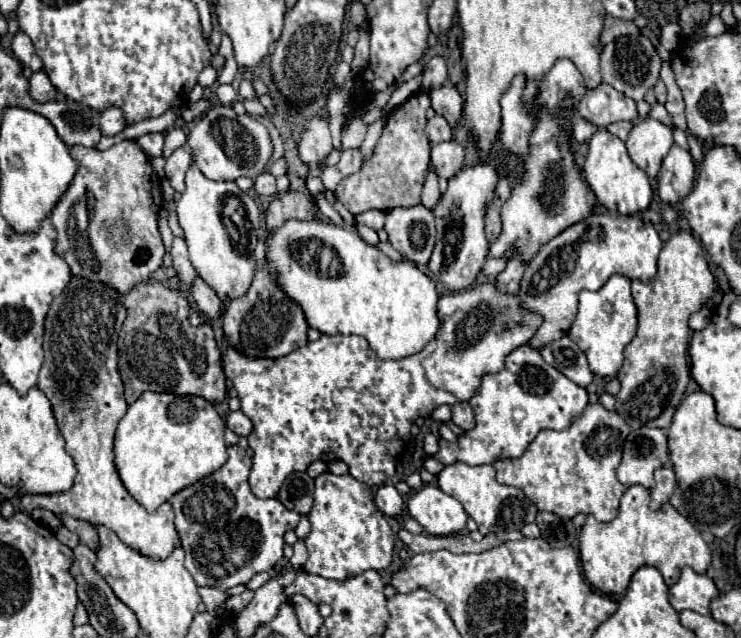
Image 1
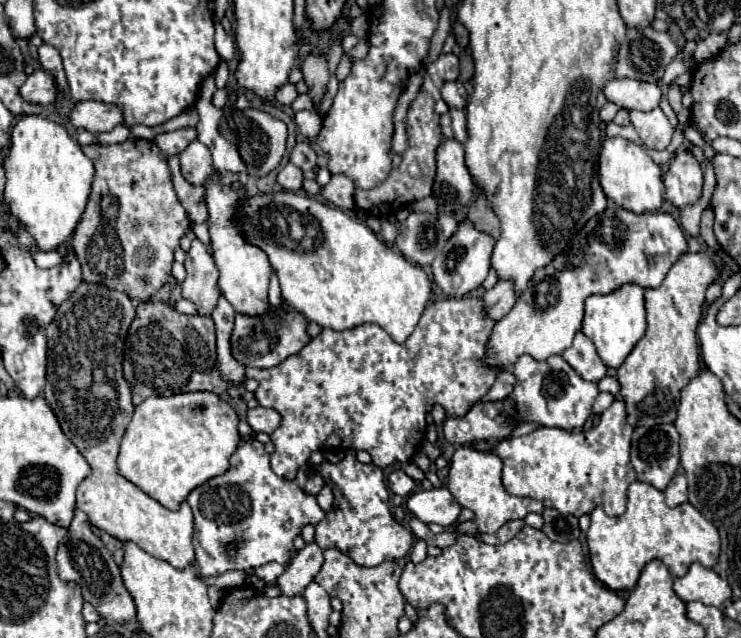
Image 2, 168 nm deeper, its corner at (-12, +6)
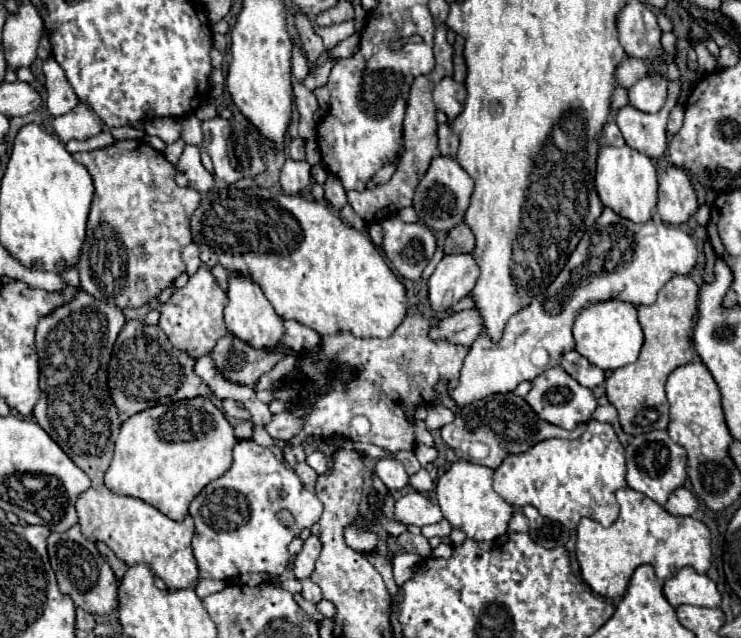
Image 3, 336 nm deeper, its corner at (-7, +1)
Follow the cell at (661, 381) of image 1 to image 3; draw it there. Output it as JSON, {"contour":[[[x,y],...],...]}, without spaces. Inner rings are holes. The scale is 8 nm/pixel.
{"contour":[[[675,275],[663,285],[653,305],[641,305],[639,323],[645,333],[645,343],[635,363],[615,369],[607,379],[607,397],[619,413],[621,429],[627,435],[641,435],[669,425],[669,401],[665,395],[667,377],[681,365],[691,363],[691,331],[697,313],[699,285],[689,275]]]}

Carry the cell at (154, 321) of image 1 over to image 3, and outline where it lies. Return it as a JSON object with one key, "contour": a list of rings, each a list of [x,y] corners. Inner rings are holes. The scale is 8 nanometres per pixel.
{"contour":[[[127,321],[119,333],[109,363],[111,397],[119,407],[121,421],[127,421],[131,415],[155,405],[193,397],[211,397],[213,393],[209,385],[203,379],[199,379],[199,375],[195,375],[193,367],[195,357],[175,349],[159,325],[145,325],[143,321]]]}

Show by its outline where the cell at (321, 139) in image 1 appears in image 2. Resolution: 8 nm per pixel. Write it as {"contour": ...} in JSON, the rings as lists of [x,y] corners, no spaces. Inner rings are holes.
{"contour":[[[310,54],[306,56],[306,60],[302,62],[302,72],[304,72],[304,80],[310,88],[310,96],[312,100],[320,100],[322,94],[326,92],[328,80],[330,80],[330,70],[328,70],[328,56],[326,54]]]}

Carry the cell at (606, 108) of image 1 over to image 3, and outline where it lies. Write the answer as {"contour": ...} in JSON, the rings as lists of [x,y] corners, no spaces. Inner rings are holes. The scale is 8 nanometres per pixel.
{"contour":[[[653,73],[643,79],[639,79],[633,87],[627,89],[629,93],[629,105],[645,111],[645,113],[657,113],[665,105],[665,93],[667,93],[667,79]]]}

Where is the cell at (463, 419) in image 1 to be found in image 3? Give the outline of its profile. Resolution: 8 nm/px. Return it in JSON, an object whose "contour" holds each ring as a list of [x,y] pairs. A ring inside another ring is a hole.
{"contour":[[[497,393],[485,399],[479,399],[475,403],[471,403],[469,407],[465,407],[461,411],[459,417],[455,417],[453,423],[441,427],[441,437],[443,441],[453,447],[457,453],[461,453],[461,443],[463,441],[483,441],[489,445],[489,455],[479,461],[479,465],[497,469],[499,463],[505,459],[505,455],[509,453],[519,453],[519,451],[527,451],[529,447],[533,447],[535,443],[549,439],[549,437],[563,437],[563,439],[577,439],[585,433],[585,423],[579,425],[575,431],[565,431],[561,427],[555,427],[547,421],[541,421],[531,407],[525,403],[523,397],[517,397],[513,393]]]}

